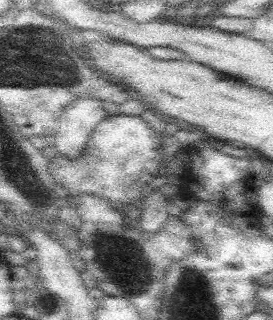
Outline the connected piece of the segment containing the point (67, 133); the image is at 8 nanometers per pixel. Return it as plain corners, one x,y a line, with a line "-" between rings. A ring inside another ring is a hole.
79,98
73,104
69,104
65,108
65,112
61,113
58,120
57,132
50,141
56,147
57,154
66,156
71,160
80,157
81,153
85,150
89,137
93,134
95,128
97,128
97,124
101,124
105,120
105,117
109,116
106,111
106,105
106,102
97,100
97,98

